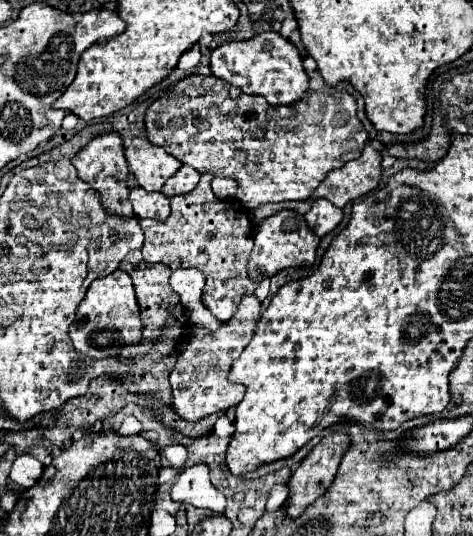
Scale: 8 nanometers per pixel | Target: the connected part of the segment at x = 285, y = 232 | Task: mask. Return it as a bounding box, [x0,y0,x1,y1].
[250,209,320,277]

